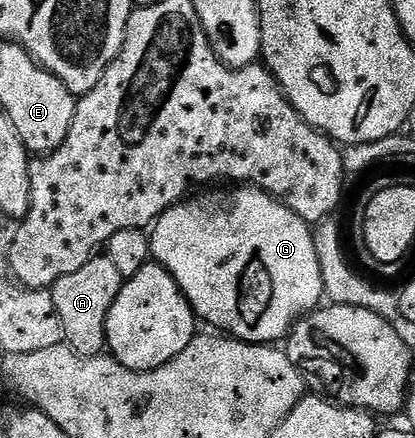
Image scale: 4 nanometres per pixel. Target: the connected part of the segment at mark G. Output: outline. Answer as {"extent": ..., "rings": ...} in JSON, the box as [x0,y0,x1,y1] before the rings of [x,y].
{"extent":[149,184,324,343],"rings":[[[242,184],[237,188],[222,188],[219,190],[222,190],[219,194],[202,194],[199,198],[194,198],[195,196],[187,197],[185,200],[177,202],[172,208],[165,210],[158,217],[149,231],[150,252],[153,261],[157,265],[163,266],[174,277],[195,315],[201,321],[203,318],[210,325],[207,327],[213,328],[223,335],[239,338],[242,342],[281,343],[289,335],[295,322],[311,313],[324,298],[324,280],[321,279],[320,260],[317,259],[316,244],[314,243],[315,231],[312,229],[311,223],[306,222],[300,216],[296,216],[296,212],[292,212],[292,208],[288,208],[277,198],[273,198],[271,194],[265,194],[263,190],[257,190],[254,186]]]}

